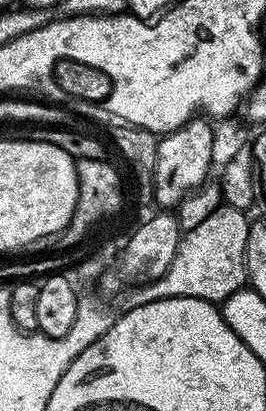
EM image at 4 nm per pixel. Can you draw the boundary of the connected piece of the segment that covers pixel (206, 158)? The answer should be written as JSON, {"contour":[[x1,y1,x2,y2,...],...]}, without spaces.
{"contour":[[197,117,189,121,184,127,177,131,170,131,159,140,157,145,156,169,152,175,153,193,155,195,155,206,160,209,176,209,188,195,196,192,204,186,209,178,208,170,213,170,211,161,211,141,213,124,207,118]]}

